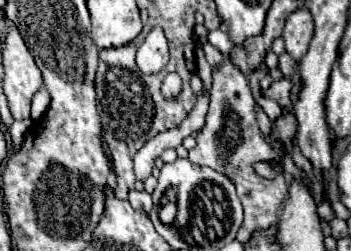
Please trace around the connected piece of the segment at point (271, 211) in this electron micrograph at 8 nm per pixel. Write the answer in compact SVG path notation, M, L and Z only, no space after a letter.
M225 64L213 70L213 90L211 90L211 106L207 112L207 122L197 132L197 146L189 150L189 160L193 160L193 164L219 170L233 180L233 184L237 186L237 196L241 198L241 204L245 208L243 228L247 232L273 226L279 220L279 212L287 196L287 182L283 176L283 168L277 166L275 180L259 178L251 168L251 164L257 160L273 160L273 162L281 160L279 152L271 144L267 144L267 140L259 132L253 106L255 106L255 98L251 94L249 80L245 74L237 72L233 64Z

